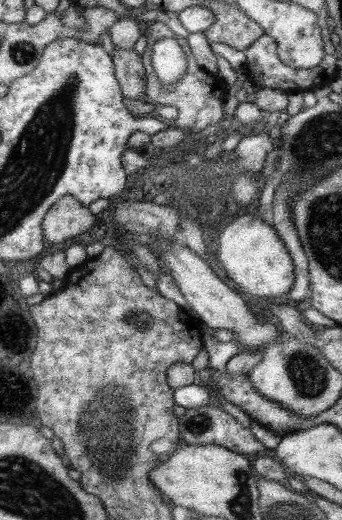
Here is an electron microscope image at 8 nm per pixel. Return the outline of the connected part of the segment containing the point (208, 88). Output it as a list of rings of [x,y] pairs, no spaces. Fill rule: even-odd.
[[[156,21],[150,23],[147,32],[147,45],[144,53],[141,55],[141,59],[144,65],[144,72],[146,73],[146,92],[148,94],[148,100],[156,105],[168,105],[178,109],[177,120],[170,122],[172,127],[185,129],[190,132],[201,132],[205,127],[221,122],[225,115],[224,98],[230,86],[226,85],[224,80],[220,79],[217,74],[204,71],[204,69],[198,65],[196,57],[192,55],[192,49],[190,49],[190,45],[186,43],[186,39],[174,35],[172,30],[169,29],[164,22]],[[162,34],[171,35],[176,39],[176,42],[182,49],[184,49],[184,53],[186,53],[186,61],[188,61],[188,68],[186,68],[184,78],[178,80],[178,82],[174,84],[174,88],[170,88],[170,90],[166,90],[166,88],[162,86],[162,82],[160,82],[160,78],[156,76],[156,72],[154,72],[152,66],[154,43],[162,38]]]

